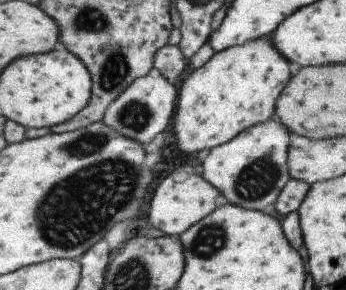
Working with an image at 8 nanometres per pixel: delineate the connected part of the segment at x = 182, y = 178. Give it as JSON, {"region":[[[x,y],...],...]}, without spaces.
{"region":[[[181,165],[158,184],[150,201],[148,222],[166,235],[180,237],[219,208],[217,196],[221,194],[222,191],[204,177],[199,167]]]}

